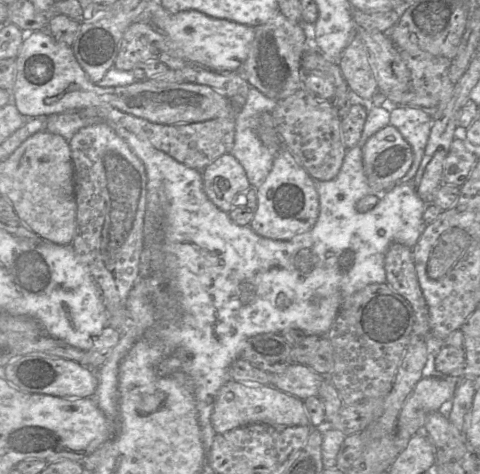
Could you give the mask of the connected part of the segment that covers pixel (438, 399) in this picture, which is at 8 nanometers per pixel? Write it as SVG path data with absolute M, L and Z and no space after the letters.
M459 377L421 378L406 398L397 419L395 435L410 439L424 426L426 416L453 398Z

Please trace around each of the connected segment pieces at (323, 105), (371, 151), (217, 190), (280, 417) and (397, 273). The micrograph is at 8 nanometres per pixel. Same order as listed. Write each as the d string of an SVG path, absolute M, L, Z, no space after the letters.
M303 86L292 95L277 100L272 112L259 115L259 123L264 127L273 128L273 120L283 146L294 155L312 179L329 181L337 176L347 149L342 141L341 119L330 100L317 97Z
M388 124L367 140L362 157L369 183L376 194L382 194L408 172L413 150L398 129Z
M230 153L223 154L202 170L203 188L210 201L229 213L234 200L251 185L239 161Z
M229 380L219 391L211 422L216 434L223 434L250 424L276 426L310 426L304 402L271 385L251 385Z
M392 243L385 254L384 266L386 283L413 308L413 333L426 338L430 334L429 312L417 278L412 248L401 243Z

